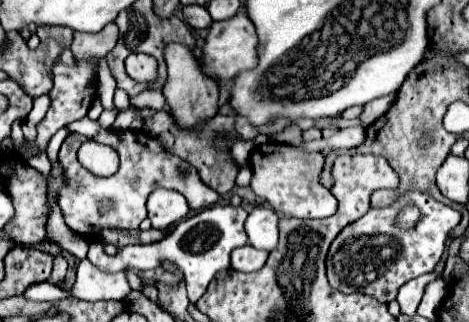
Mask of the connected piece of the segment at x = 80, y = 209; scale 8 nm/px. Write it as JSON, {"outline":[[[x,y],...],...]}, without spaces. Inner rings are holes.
{"outline":[[[100,130],[94,140],[100,144],[108,144],[112,146],[118,154],[120,154],[120,170],[116,174],[112,174],[110,178],[100,178],[94,176],[92,172],[88,172],[84,166],[80,166],[76,152],[80,148],[80,144],[84,144],[88,138],[82,134],[72,132],[70,136],[62,143],[58,160],[64,170],[65,184],[58,192],[58,206],[64,212],[64,220],[66,224],[76,232],[82,234],[88,242],[90,240],[100,240],[100,230],[102,228],[118,228],[118,230],[136,230],[138,224],[147,218],[146,198],[150,192],[154,192],[156,188],[170,188],[180,192],[182,196],[186,196],[188,206],[192,210],[202,210],[212,206],[220,196],[208,188],[200,176],[198,170],[188,164],[186,160],[170,154],[156,138],[148,138],[144,132],[134,132],[134,130]],[[184,166],[188,170],[188,174],[184,178],[178,178],[178,168]],[[102,198],[112,198],[114,200],[114,208],[110,214],[102,216],[98,214],[98,202]]]}

